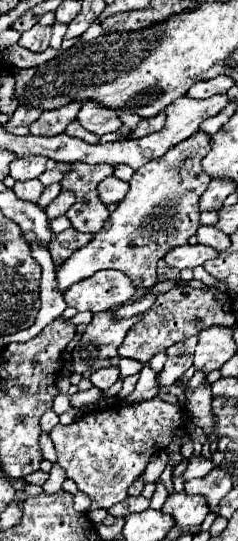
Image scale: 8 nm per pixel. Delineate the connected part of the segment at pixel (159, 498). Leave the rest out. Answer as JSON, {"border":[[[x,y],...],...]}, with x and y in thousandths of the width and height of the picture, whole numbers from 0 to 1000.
{"border":[[[655,891],[655,909],[647,909],[647,917],[630,921],[630,935],[639,935],[647,943],[672,943],[681,932],[697,928],[697,921],[706,921],[706,906],[697,906],[697,898],[689,898],[681,891]]]}

